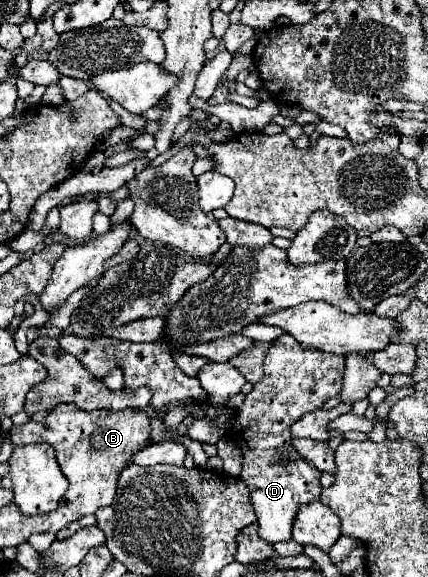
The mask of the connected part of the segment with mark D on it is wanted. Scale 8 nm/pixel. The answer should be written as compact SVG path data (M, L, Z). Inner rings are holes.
M281 335L265 355L265 377L253 387L241 409L237 409L233 425L241 427L233 427L233 431L237 437L243 437L237 441L243 451L243 471L239 477L245 479L251 491L259 537L267 543L291 541L299 507L317 501L321 495L321 471L295 453L289 427L339 393L343 367L343 355L305 351L291 335Z

